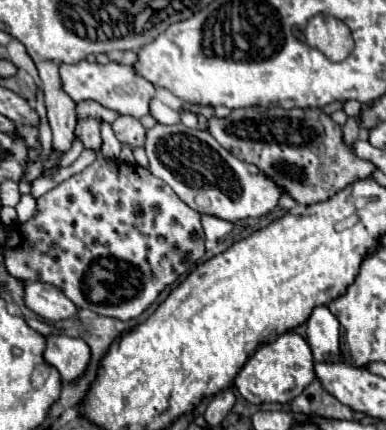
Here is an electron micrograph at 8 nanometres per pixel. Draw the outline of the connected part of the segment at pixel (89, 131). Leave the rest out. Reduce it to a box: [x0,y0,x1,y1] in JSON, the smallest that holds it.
[75,117,101,153]

